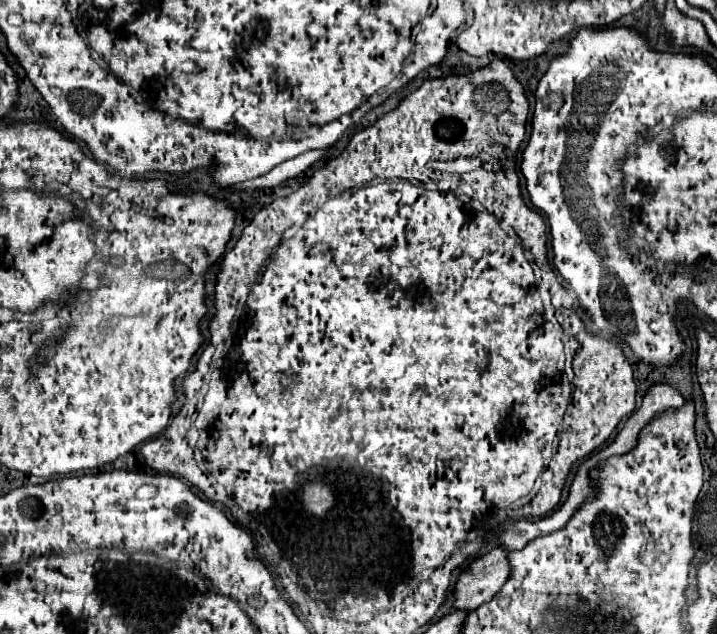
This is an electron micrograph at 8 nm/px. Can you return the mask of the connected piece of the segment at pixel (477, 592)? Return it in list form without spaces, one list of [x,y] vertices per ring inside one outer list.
[[[505,547],[491,549],[459,575],[455,585],[455,607],[473,611],[481,603],[491,601],[509,579],[509,573],[509,551],[505,551]]]

